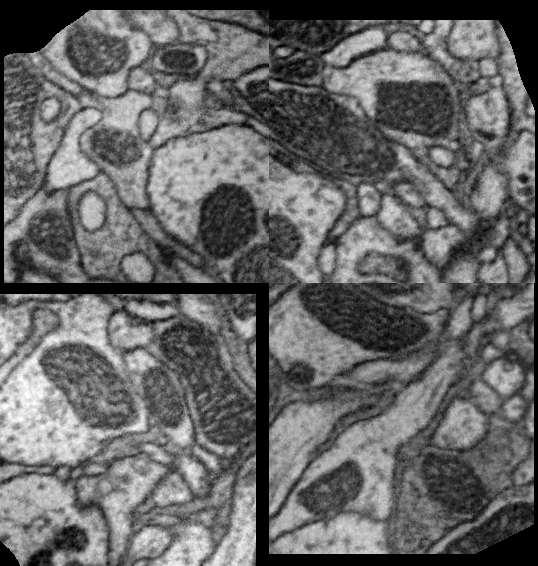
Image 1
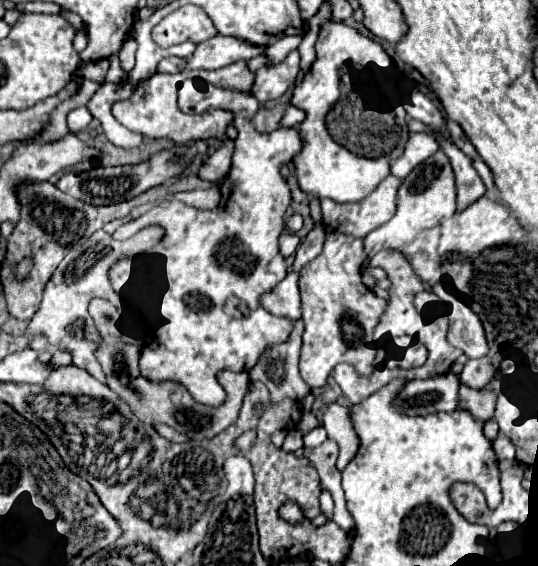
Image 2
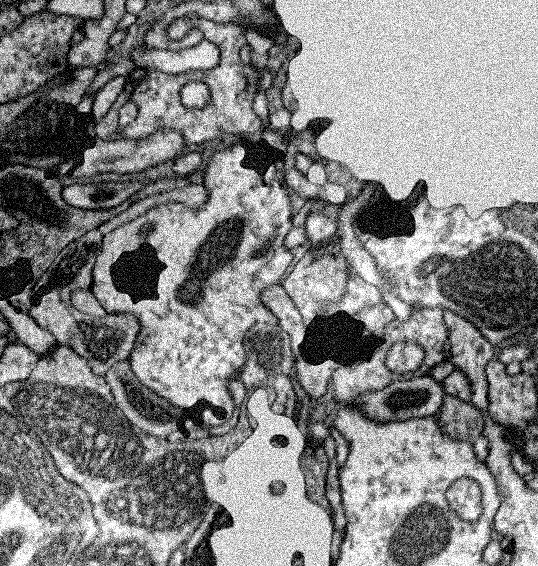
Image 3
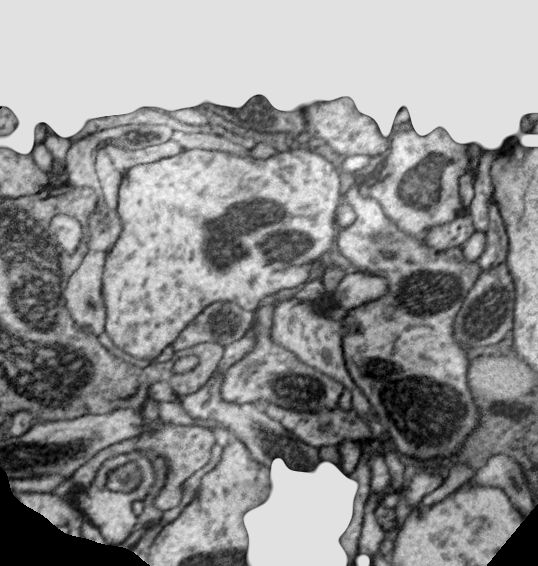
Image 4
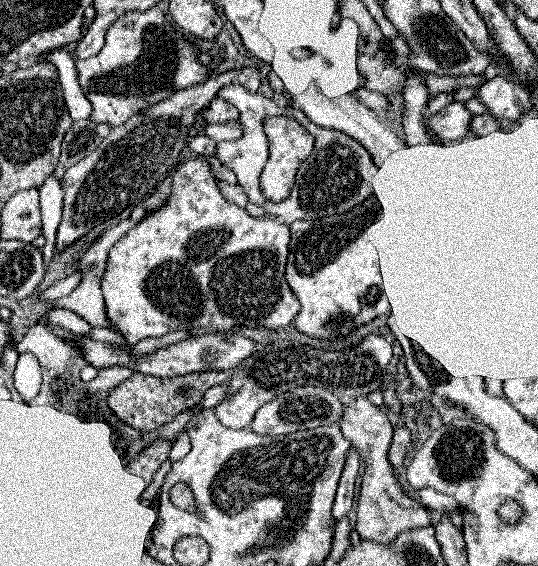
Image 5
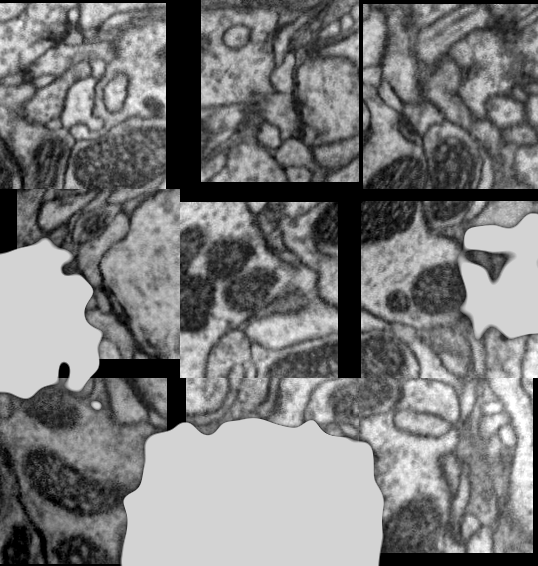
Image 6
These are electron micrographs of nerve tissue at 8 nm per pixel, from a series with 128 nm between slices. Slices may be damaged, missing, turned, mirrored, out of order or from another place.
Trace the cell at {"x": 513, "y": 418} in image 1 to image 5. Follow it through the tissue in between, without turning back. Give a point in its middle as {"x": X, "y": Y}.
{"x": 485, "y": 127}

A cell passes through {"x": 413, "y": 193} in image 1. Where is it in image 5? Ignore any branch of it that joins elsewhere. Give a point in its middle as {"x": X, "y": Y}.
{"x": 220, "y": 112}

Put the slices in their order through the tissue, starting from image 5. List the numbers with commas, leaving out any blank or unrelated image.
5, 1, 6, 4, 3, 2

